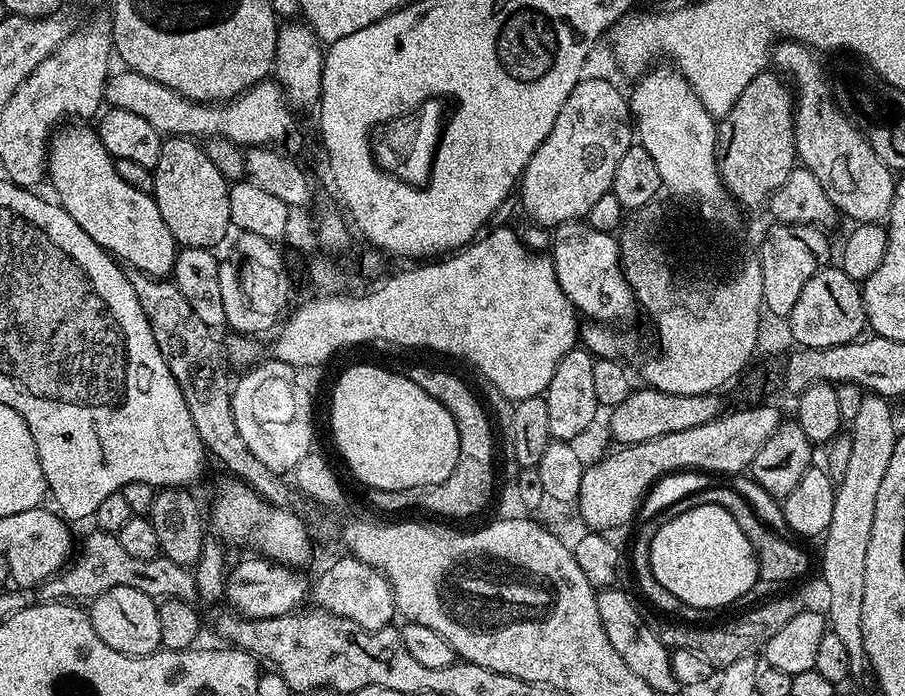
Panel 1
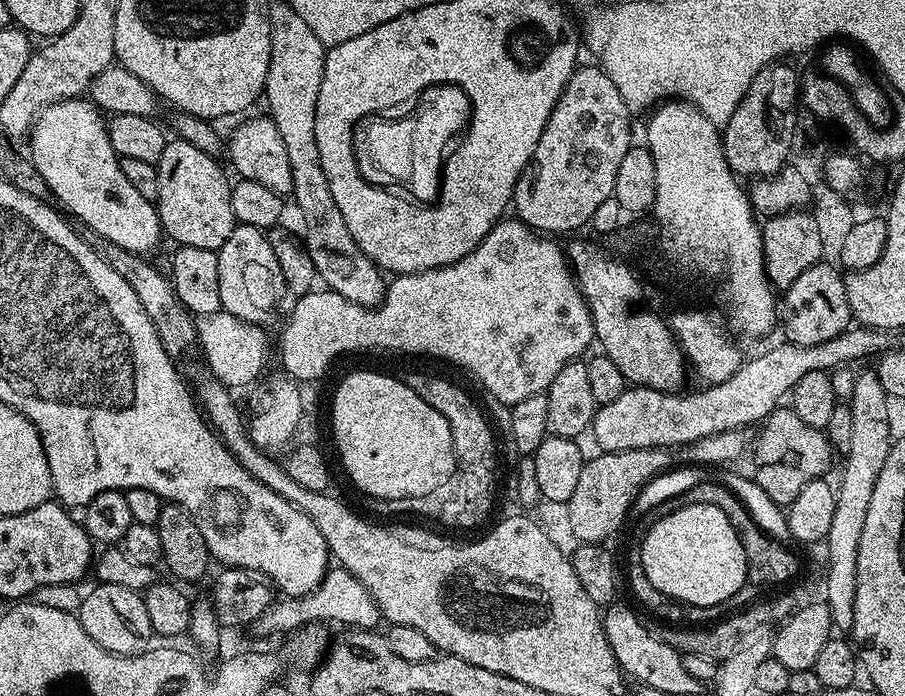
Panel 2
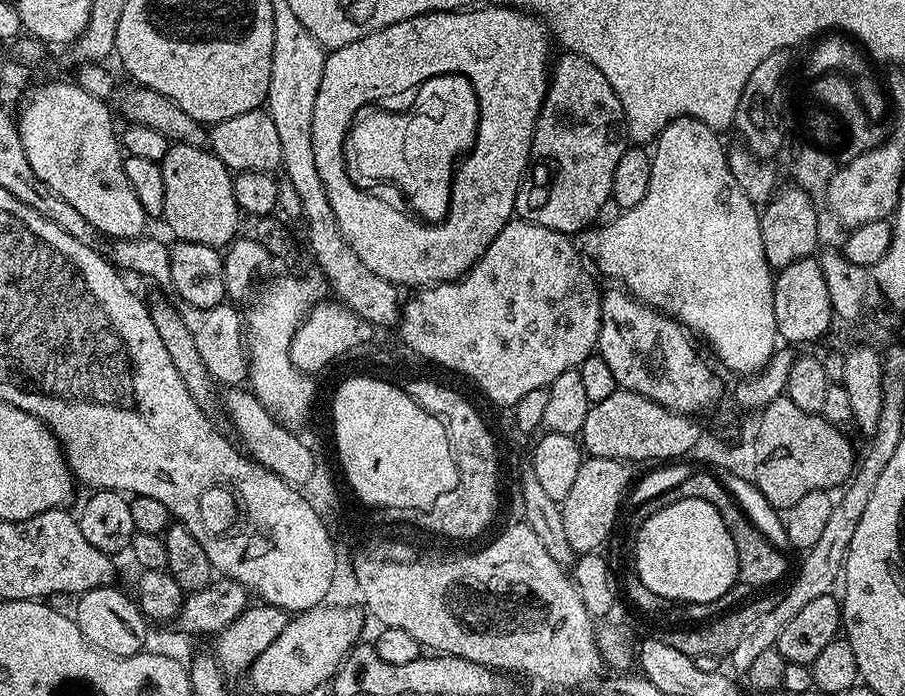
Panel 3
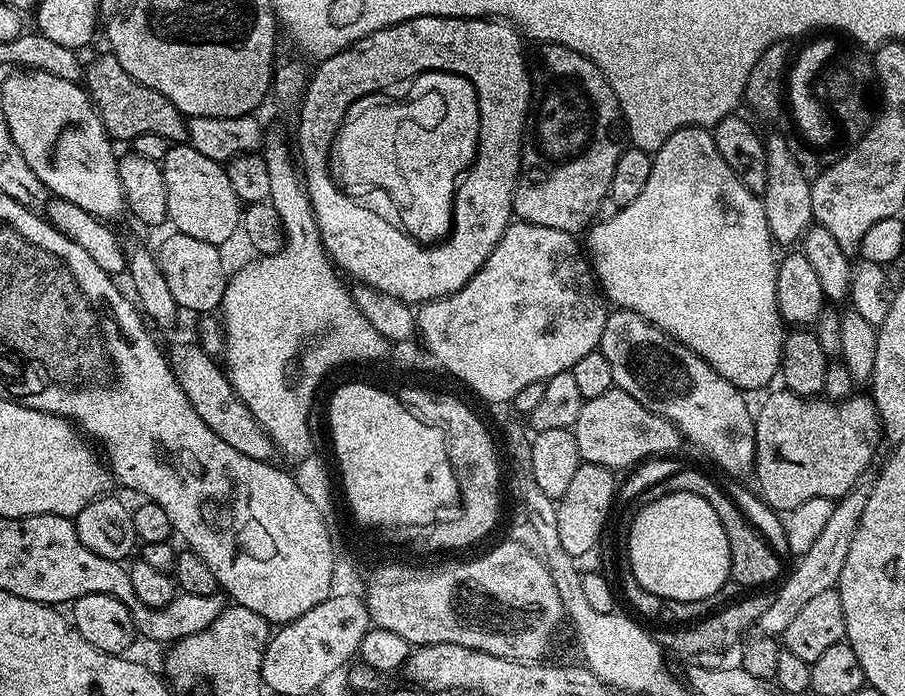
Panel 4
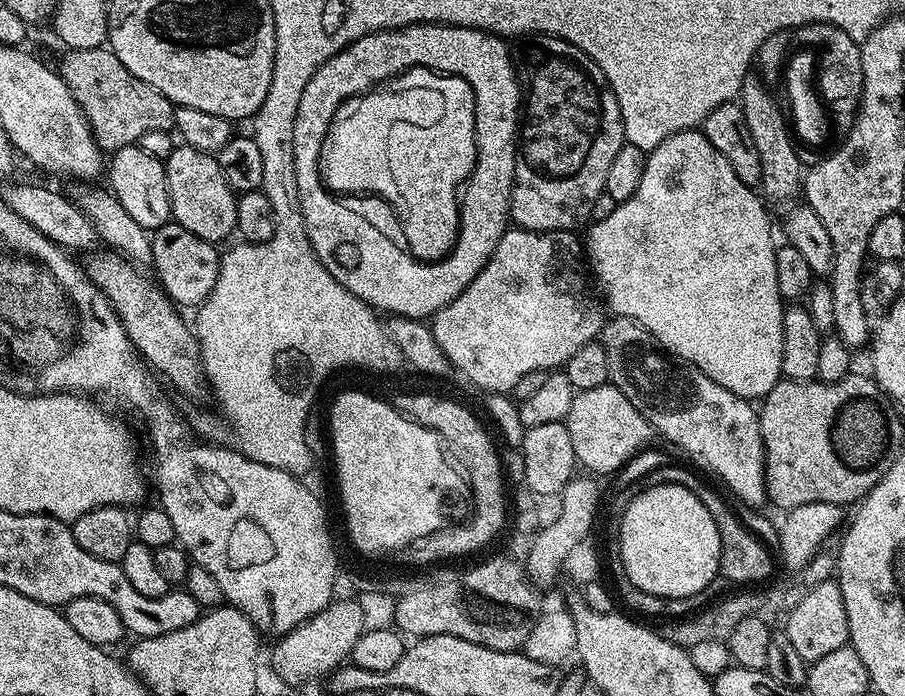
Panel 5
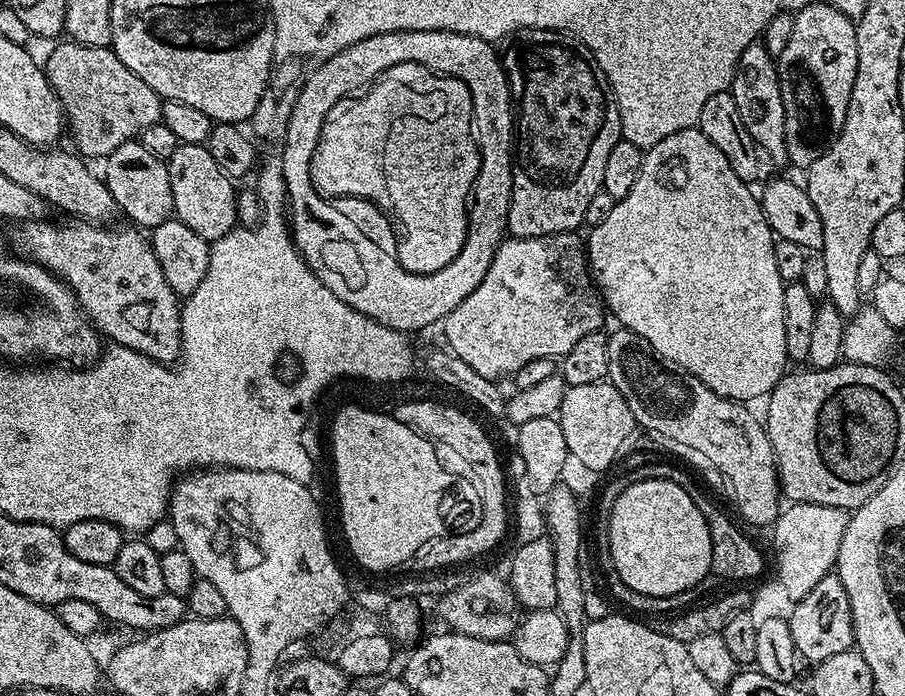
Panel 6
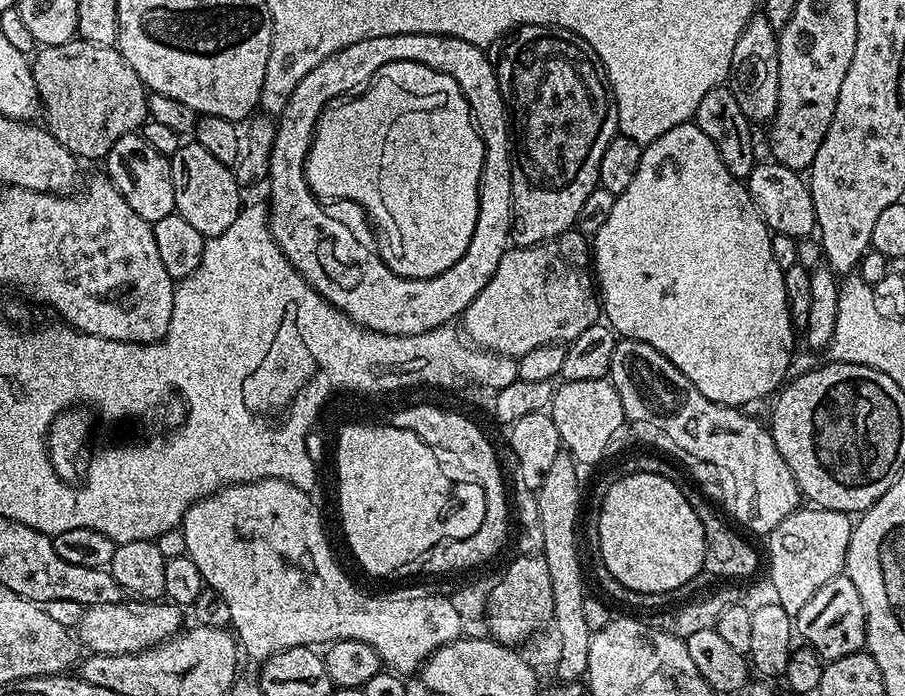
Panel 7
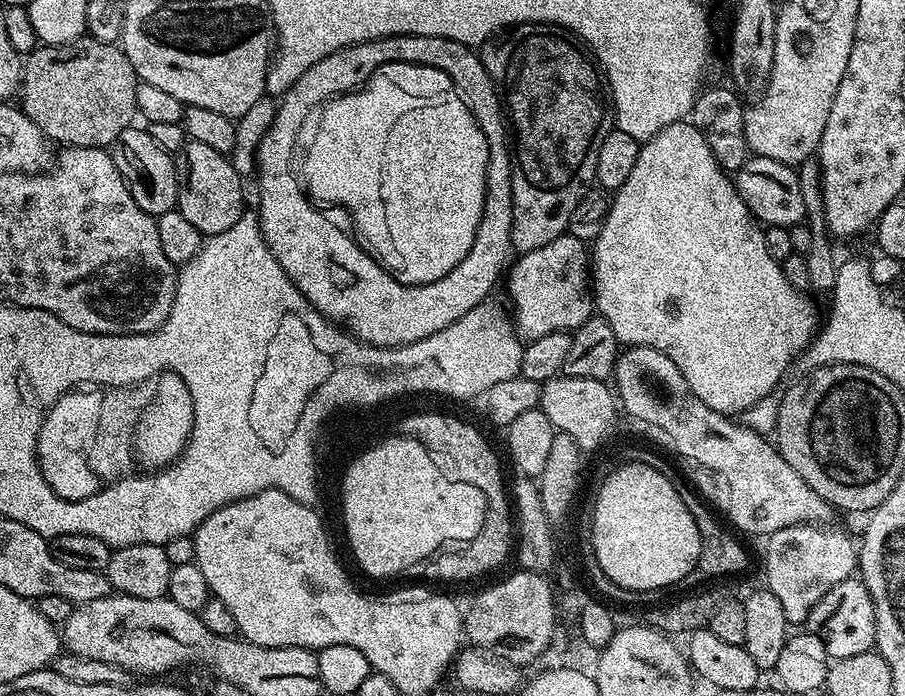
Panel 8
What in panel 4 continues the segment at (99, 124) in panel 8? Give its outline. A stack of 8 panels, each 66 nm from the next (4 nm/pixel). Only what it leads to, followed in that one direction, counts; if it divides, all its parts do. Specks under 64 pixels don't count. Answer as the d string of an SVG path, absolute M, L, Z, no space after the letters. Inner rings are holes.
M105 54L92 65L87 65L86 91L113 141L131 142L138 138L138 134L158 134L172 144L183 144L188 139L188 122L184 113L176 109L170 98L126 74L114 55Z

